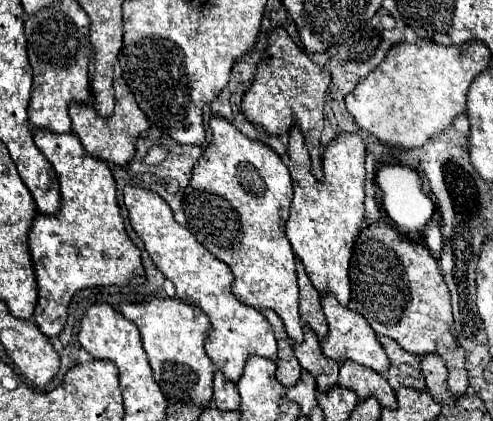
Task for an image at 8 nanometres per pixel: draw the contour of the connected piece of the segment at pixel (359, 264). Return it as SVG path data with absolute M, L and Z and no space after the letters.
M386 222L364 224L352 248L350 306L358 310L376 334L396 340L412 354L440 354L448 368L448 388L462 396L468 390L464 350L452 336L452 306L448 286L436 260L422 242L412 242Z

